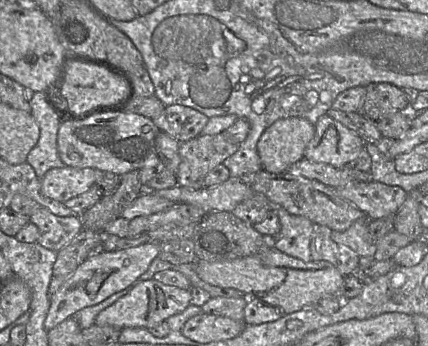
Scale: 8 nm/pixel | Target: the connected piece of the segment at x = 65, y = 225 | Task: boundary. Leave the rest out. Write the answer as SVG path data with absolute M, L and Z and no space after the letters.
M43 206L31 214L30 221L39 229L37 242L56 252L66 246L83 229L79 216L57 216Z

